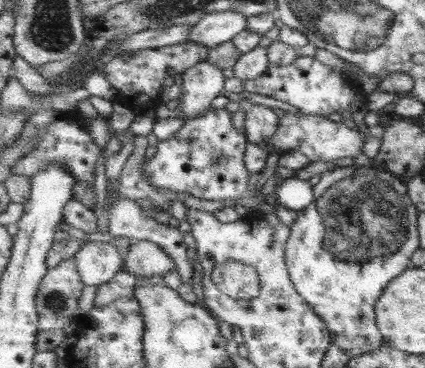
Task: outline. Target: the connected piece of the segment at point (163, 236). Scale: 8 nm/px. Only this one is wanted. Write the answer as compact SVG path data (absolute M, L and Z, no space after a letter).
M120 198L108 210L109 233L113 237L127 237L132 241L152 241L158 244L176 262L177 270L183 279L184 284L191 285L194 277L194 267L188 257L188 245L184 243L182 232L177 227L170 227L169 224L159 223L152 217L144 215L139 202L128 198Z

